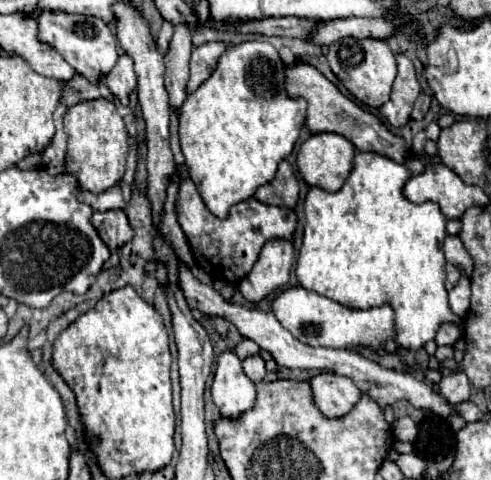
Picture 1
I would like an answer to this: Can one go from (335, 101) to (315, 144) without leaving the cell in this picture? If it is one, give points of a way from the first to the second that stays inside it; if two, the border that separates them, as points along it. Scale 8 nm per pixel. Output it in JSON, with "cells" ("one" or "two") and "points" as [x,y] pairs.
{"cells":"two","points":[[312,134],[338,133],[338,135],[342,135],[342,137],[351,141],[357,152]]}

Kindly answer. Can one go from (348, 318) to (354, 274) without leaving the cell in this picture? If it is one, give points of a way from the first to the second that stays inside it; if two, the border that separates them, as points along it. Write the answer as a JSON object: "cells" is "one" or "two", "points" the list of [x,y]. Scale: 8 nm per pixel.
{"cells":"two","points":[[299,286],[308,289],[308,291],[324,294],[326,297],[352,309],[370,309],[370,307],[380,306],[388,302],[395,311],[397,344]]}

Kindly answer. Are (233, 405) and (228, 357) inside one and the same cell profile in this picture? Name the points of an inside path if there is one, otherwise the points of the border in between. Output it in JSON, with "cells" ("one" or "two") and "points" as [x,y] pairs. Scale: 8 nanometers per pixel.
{"cells":"one","points":[[231,381]]}

